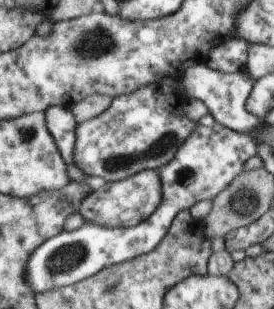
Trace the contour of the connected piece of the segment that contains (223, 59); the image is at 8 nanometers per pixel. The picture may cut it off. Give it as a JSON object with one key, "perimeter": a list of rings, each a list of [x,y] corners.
{"perimeter":[[[227,38],[210,50],[205,64],[223,74],[242,71],[246,63],[248,44],[243,39]]]}

